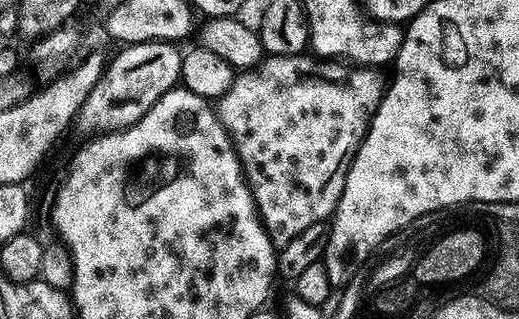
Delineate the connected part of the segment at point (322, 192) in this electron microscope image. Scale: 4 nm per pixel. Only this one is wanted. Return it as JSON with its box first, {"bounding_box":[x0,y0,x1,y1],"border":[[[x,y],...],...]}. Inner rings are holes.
{"bounding_box":[218,55,378,249],"border":[[[287,55],[265,58],[255,69],[241,70],[233,78],[227,93],[218,100],[220,123],[240,158],[260,222],[277,249],[294,241],[302,229],[325,222],[335,212],[344,192],[348,171],[352,168],[352,159],[368,132],[373,102],[378,97],[375,95],[376,83],[372,79],[360,79],[356,87],[348,83],[331,83],[328,79],[311,79],[296,72],[296,62],[295,58]]]}

